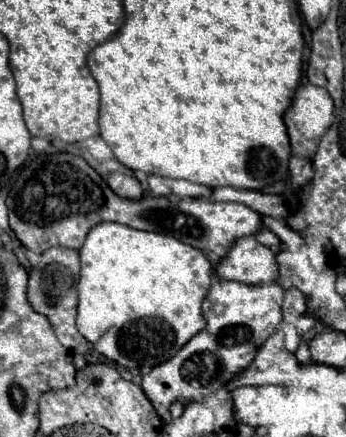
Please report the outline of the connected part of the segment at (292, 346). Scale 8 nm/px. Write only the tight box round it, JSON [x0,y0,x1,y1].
[283,325,301,353]

